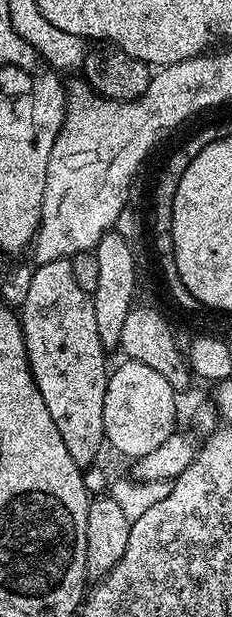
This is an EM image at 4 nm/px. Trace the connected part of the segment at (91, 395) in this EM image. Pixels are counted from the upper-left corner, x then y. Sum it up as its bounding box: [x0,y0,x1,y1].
[21,259,109,467]

